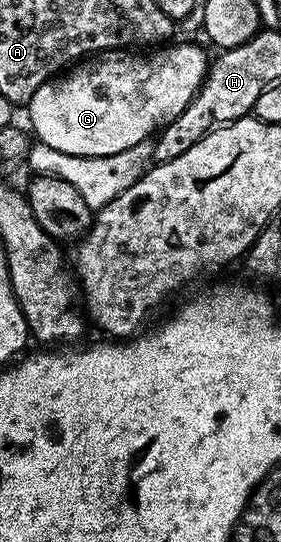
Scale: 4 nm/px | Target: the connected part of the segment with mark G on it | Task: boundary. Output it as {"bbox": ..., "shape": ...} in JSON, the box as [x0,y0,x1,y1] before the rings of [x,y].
{"bbox":[25,44,209,156],"shape":[[[174,44],[156,47],[150,53],[151,57],[131,50],[104,52],[92,68],[83,62],[70,69],[71,76],[63,74],[46,80],[37,86],[33,98],[25,105],[27,116],[31,119],[30,131],[45,146],[79,156],[115,155],[158,133],[164,124],[175,120],[177,114],[185,110],[188,102],[195,97],[195,91],[203,85],[209,67],[209,56],[197,45]]]}

